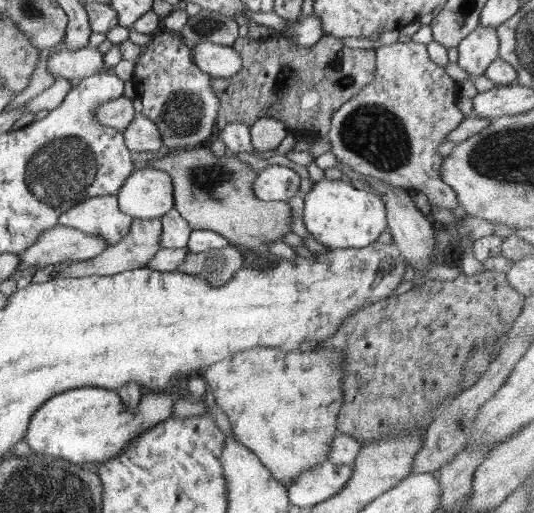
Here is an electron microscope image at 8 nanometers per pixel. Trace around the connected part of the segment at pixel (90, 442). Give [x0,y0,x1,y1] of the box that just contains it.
[24,387,173,464]

